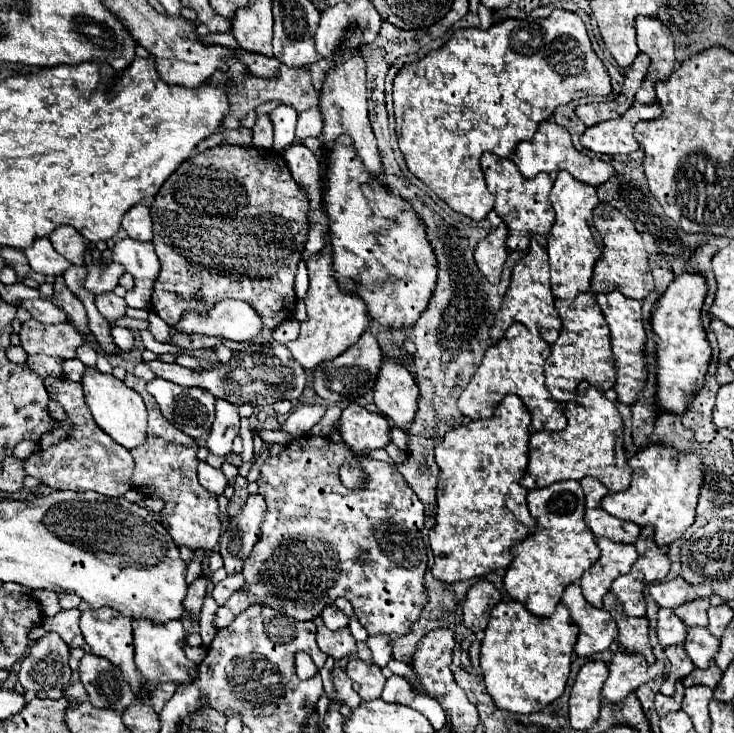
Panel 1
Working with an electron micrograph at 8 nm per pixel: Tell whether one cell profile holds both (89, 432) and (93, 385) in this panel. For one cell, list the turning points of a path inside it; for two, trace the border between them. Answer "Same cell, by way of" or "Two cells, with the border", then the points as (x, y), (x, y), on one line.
Two cells, with the border (81, 383), (94, 422), (114, 442), (118, 442), (120, 446), (131, 451)

